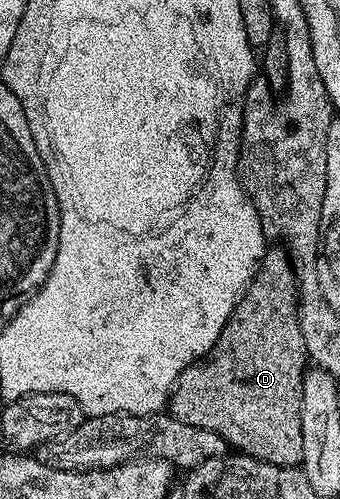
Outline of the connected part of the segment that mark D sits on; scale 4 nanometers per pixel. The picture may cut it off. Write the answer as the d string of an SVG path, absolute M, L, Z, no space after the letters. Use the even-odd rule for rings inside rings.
M267 248L265 257L262 258L262 265L251 279L242 298L238 300L238 306L234 308L234 314L228 319L224 331L216 339L214 346L209 349L206 356L200 361L189 365L178 377L174 384L174 390L170 392L170 404L168 412L171 417L180 419L180 423L192 423L192 427L204 427L216 431L226 441L227 446L234 445L239 454L247 457L254 457L257 461L267 461L273 465L292 465L295 467L302 464L302 452L304 451L304 435L302 434L302 376L308 368L308 358L304 347L304 331L300 329L298 318L298 287L294 276L294 266L287 254L281 248Z

